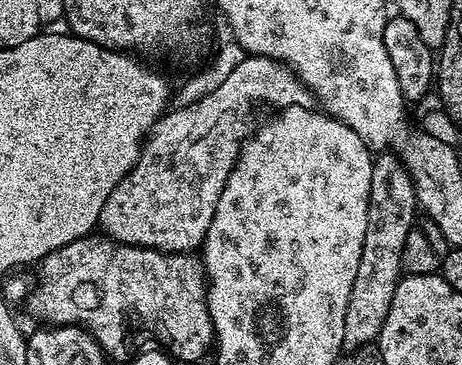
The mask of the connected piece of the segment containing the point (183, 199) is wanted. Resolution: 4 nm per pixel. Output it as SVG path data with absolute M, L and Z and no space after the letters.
M247 55L227 75L226 82L218 90L206 95L200 102L194 102L192 106L165 111L160 117L144 140L138 162L102 206L99 227L103 235L123 244L146 246L163 252L192 252L199 249L210 230L214 210L218 210L218 198L222 198L222 190L234 170L236 159L240 157L244 141L254 131L252 107L255 104L269 104L272 110L279 110L295 104L308 106L313 100L311 91L305 88L300 77L288 65L271 60L269 56Z

